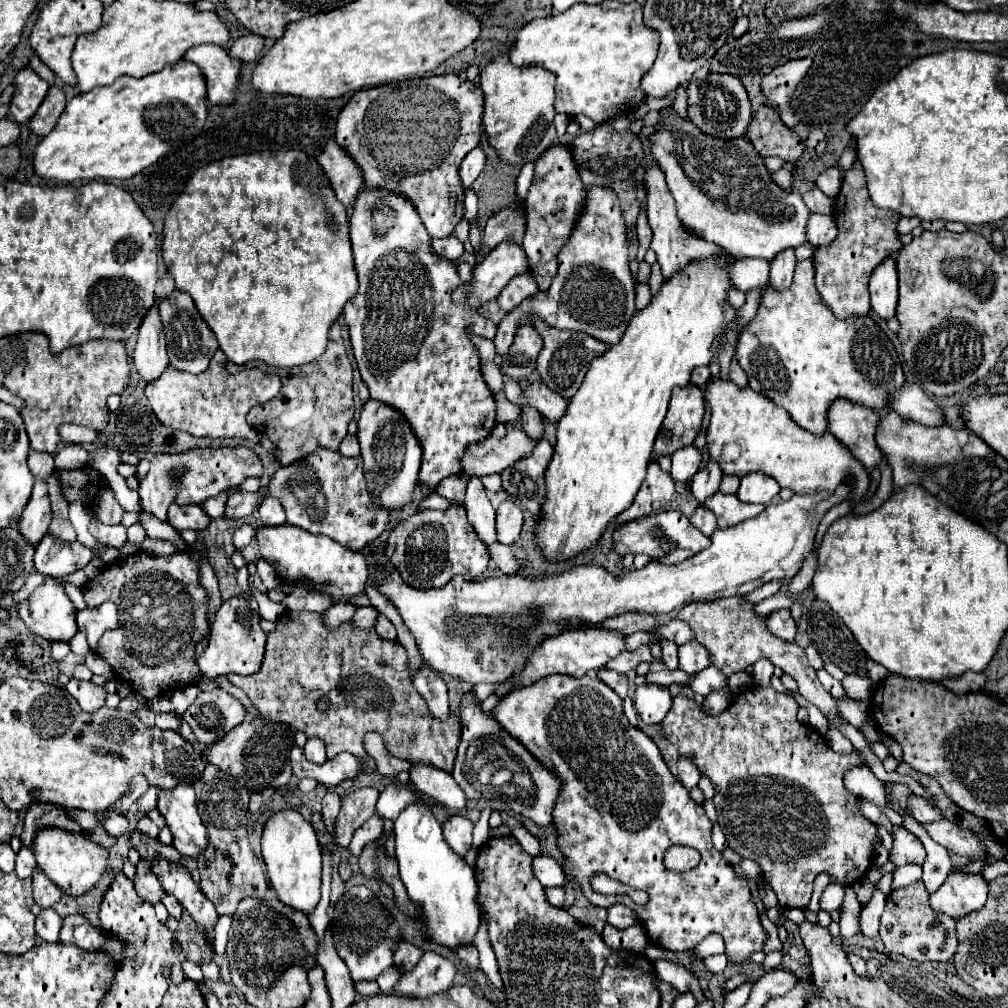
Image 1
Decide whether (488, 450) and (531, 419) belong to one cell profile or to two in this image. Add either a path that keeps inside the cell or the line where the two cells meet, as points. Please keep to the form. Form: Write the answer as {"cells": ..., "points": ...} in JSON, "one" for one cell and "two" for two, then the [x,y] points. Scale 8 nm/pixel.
{"cells":"two","points":[[519,425],[521,429],[524,429],[524,432],[526,434],[530,435],[530,438],[535,438],[539,441]]}

